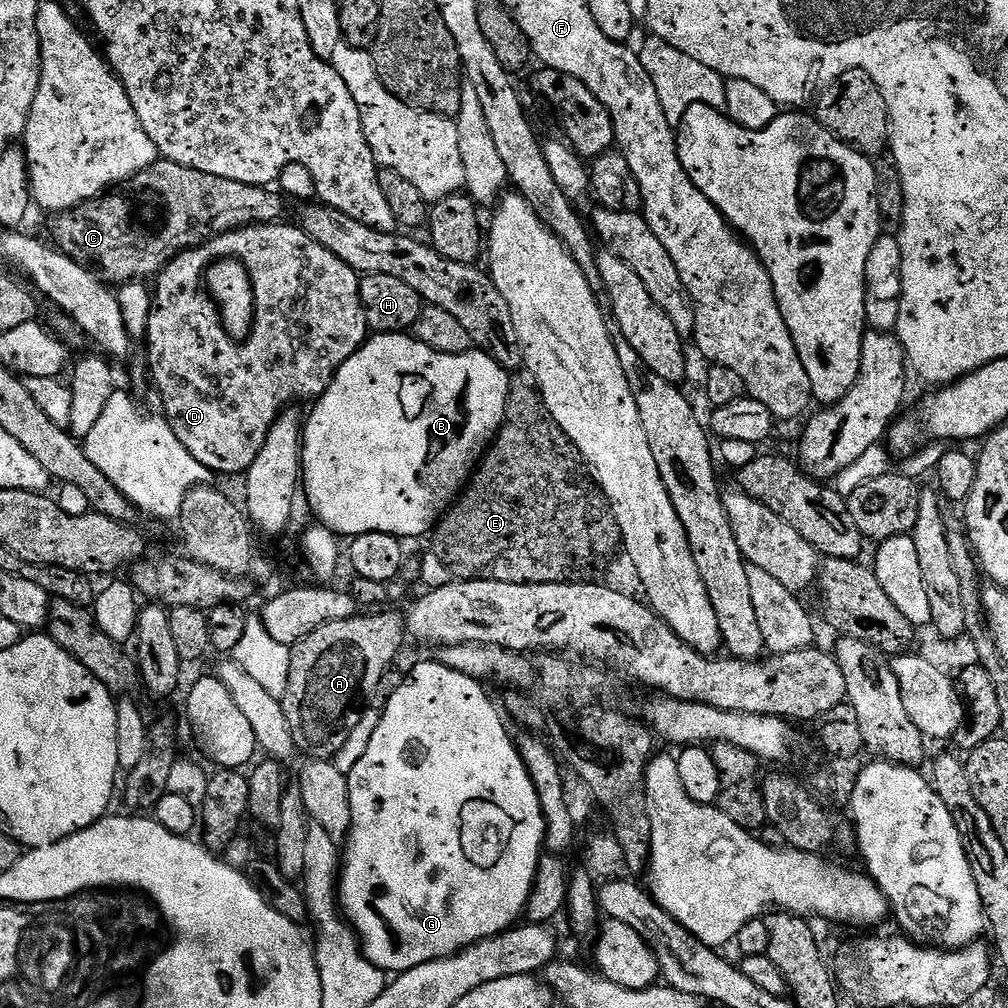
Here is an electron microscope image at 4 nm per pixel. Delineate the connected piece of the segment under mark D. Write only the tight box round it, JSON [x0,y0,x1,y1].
[146,222,370,476]

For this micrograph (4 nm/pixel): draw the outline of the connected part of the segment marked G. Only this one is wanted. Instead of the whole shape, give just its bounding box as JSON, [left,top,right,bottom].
[338,663,544,974]

